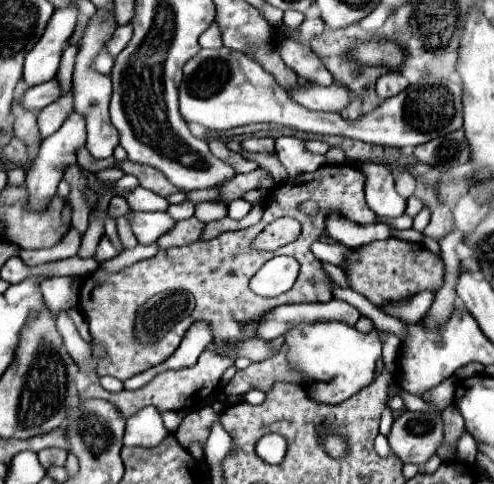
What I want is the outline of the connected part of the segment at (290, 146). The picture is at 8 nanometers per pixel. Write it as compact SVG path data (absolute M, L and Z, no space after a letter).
M278 136L276 138L276 156L288 170L290 180L298 174L314 172L326 164L326 156L308 152L306 140L294 138L294 136Z

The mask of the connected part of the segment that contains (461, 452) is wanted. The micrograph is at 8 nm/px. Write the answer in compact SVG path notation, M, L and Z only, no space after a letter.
M462 432L464 436L460 436L458 440L458 458L462 462L468 462L468 464L474 464L476 460L476 454L478 454L478 448L474 444L474 438L468 434L468 432Z

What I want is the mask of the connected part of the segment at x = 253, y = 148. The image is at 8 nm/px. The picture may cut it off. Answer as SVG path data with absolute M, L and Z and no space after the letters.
M244 138L242 148L248 152L274 152L274 138Z

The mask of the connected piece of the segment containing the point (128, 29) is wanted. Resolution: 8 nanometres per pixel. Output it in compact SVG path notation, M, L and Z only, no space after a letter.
M130 24L118 26L118 28L114 30L114 34L110 36L110 40L106 40L104 48L106 48L106 52L108 52L110 56L116 58L116 56L126 48L126 44L128 44L130 38L132 38L132 26L130 26Z

